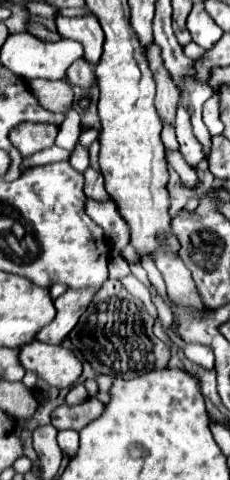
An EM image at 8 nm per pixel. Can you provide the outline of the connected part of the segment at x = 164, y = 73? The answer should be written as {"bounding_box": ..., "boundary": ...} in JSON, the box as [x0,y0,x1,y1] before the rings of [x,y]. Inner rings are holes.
{"bounding_box":[146,44,178,126],"boundary":[[[152,44],[152,48],[148,48],[146,52],[150,70],[154,74],[154,82],[156,82],[156,98],[154,98],[154,106],[158,110],[160,122],[162,124],[170,124],[174,126],[174,118],[176,118],[176,110],[178,110],[178,88],[174,86],[174,82],[170,80],[168,70],[162,64],[162,56],[160,56],[160,48],[156,44]]]}

